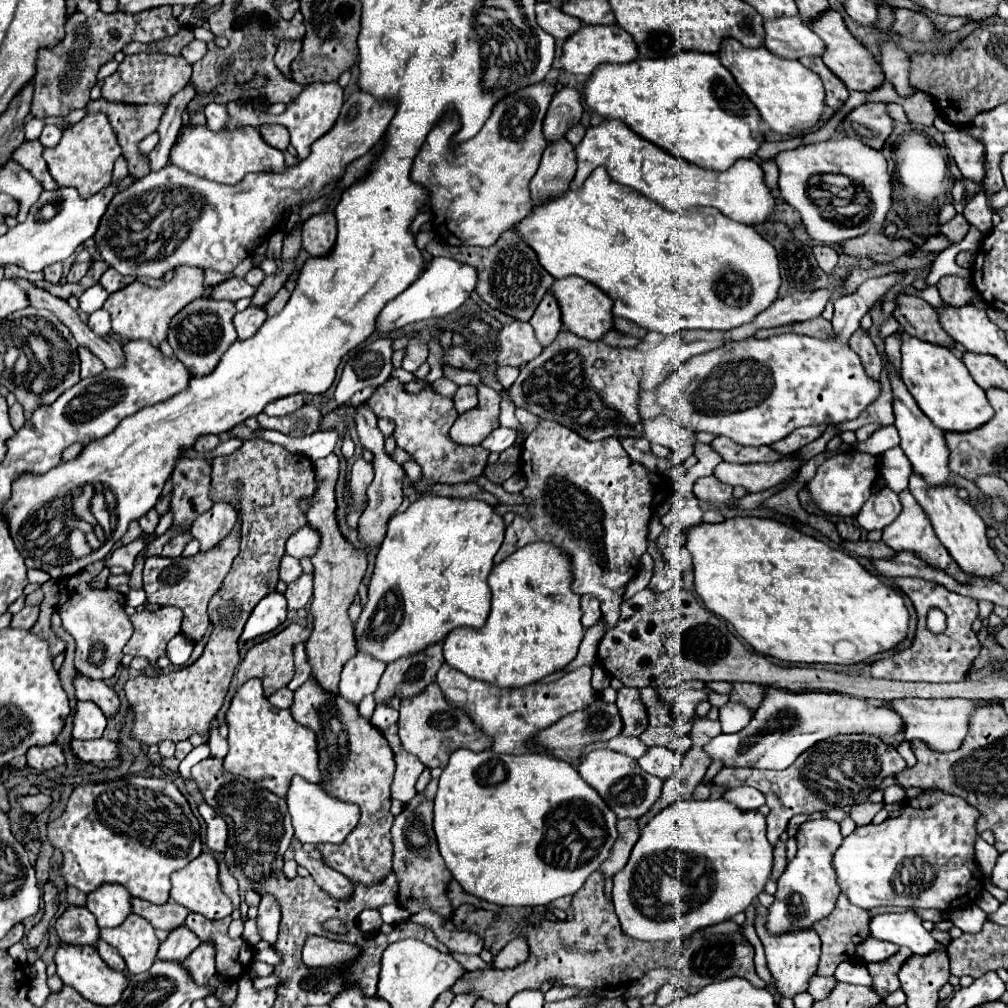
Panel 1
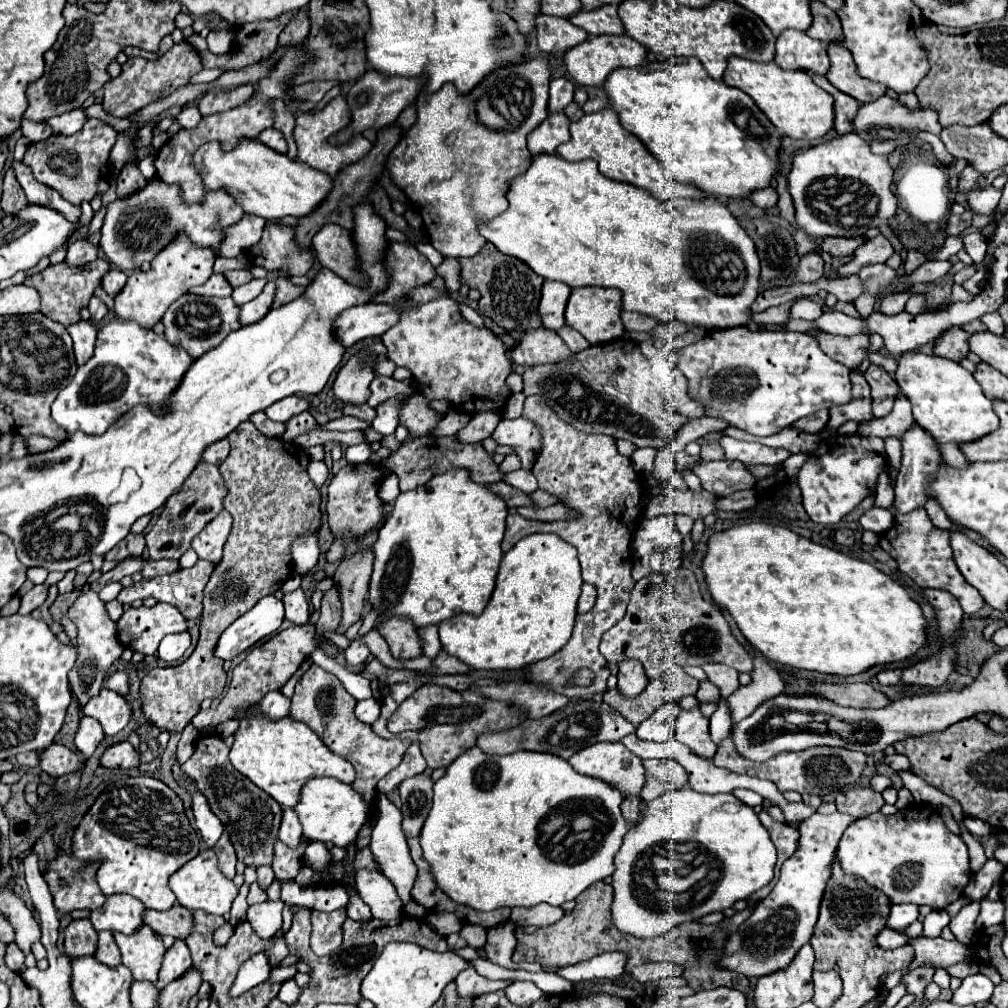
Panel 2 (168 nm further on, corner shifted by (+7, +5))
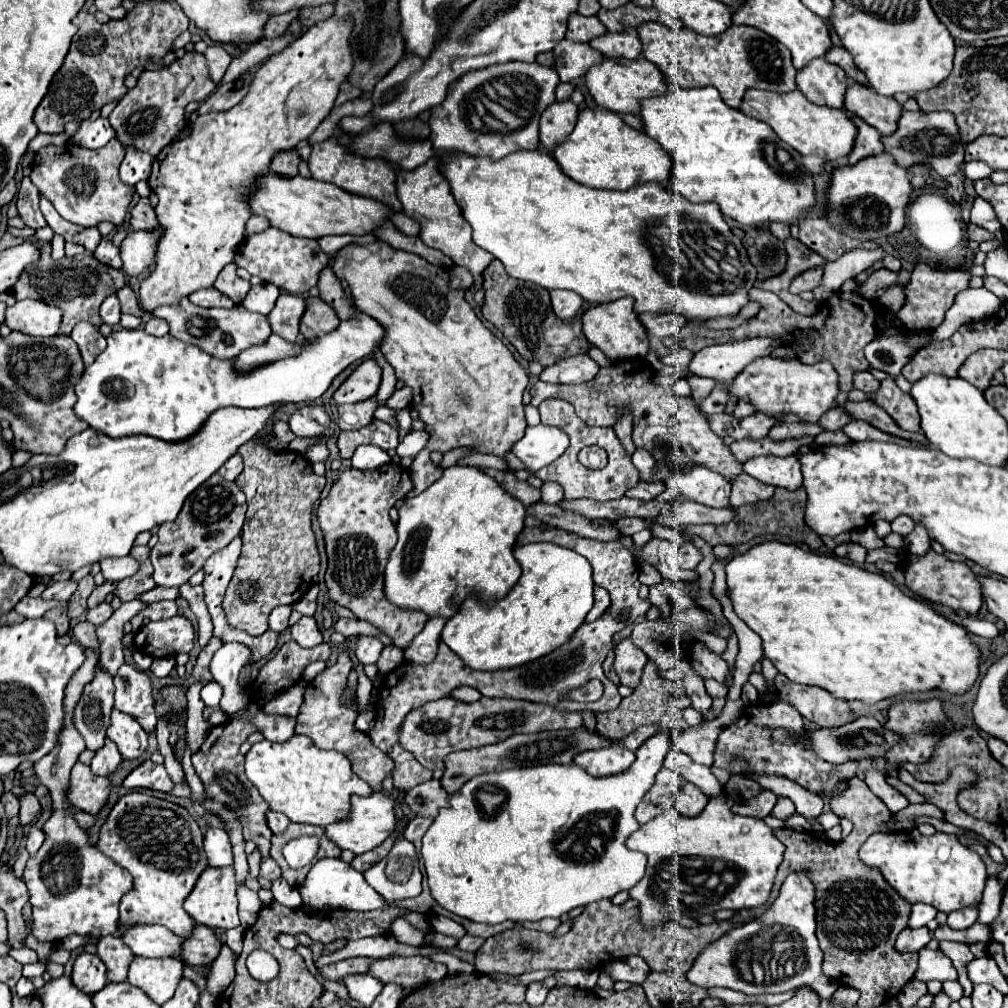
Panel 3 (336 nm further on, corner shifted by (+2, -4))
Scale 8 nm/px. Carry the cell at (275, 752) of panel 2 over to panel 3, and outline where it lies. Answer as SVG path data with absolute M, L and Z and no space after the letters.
M299 734L283 744L269 740L253 744L245 756L245 774L273 810L283 812L291 822L315 826L329 826L347 820L351 796L373 794L373 788L351 770L347 756L335 750L319 750L307 736Z

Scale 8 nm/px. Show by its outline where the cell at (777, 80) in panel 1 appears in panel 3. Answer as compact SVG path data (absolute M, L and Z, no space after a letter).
M751 90L745 94L741 112L769 124L783 142L787 142L791 148L795 148L803 156L815 154L815 156L821 156L823 160L837 160L837 158L849 156L857 138L857 126L843 110L833 112L831 108L815 106L809 100L805 100L805 96L799 90L785 96L779 96L777 92Z

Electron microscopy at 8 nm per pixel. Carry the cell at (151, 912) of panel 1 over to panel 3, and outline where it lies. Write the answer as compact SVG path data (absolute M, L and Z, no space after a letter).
M197 926L197 930L193 930L193 936L189 940L183 942L183 962L191 964L191 966L205 966L211 968L215 958L221 952L223 942L215 936L215 932L211 928L205 926Z

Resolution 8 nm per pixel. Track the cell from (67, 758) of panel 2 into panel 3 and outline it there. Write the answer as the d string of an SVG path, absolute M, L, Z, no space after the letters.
M77 762L71 772L71 788L69 800L87 814L99 814L99 810L107 804L111 794L111 780L93 776L91 768Z

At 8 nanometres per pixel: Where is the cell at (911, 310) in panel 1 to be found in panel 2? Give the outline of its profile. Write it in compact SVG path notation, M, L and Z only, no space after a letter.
M950 327L942 331L934 341L934 355L948 357L952 361L960 361L968 353L968 335L960 327Z

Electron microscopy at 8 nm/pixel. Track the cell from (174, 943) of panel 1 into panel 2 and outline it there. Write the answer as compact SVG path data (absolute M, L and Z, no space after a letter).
M176 939L174 945L170 949L166 949L166 953L162 957L160 979L158 979L160 989L166 987L170 983L170 979L180 977L180 973L184 973L190 965L192 965L192 957L190 957L190 951L188 951L186 943Z

